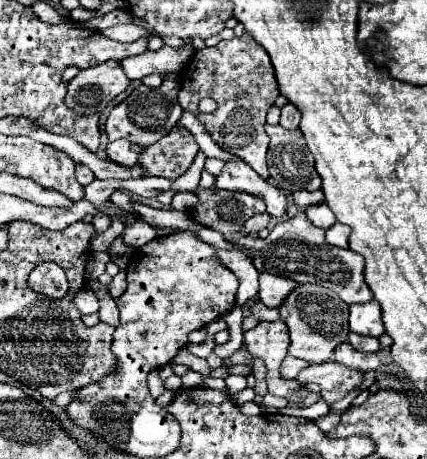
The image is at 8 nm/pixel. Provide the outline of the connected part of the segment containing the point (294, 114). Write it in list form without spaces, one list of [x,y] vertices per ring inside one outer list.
[[[284,105],[282,107],[282,115],[280,115],[280,125],[284,129],[298,129],[300,123],[300,111],[294,105]]]

